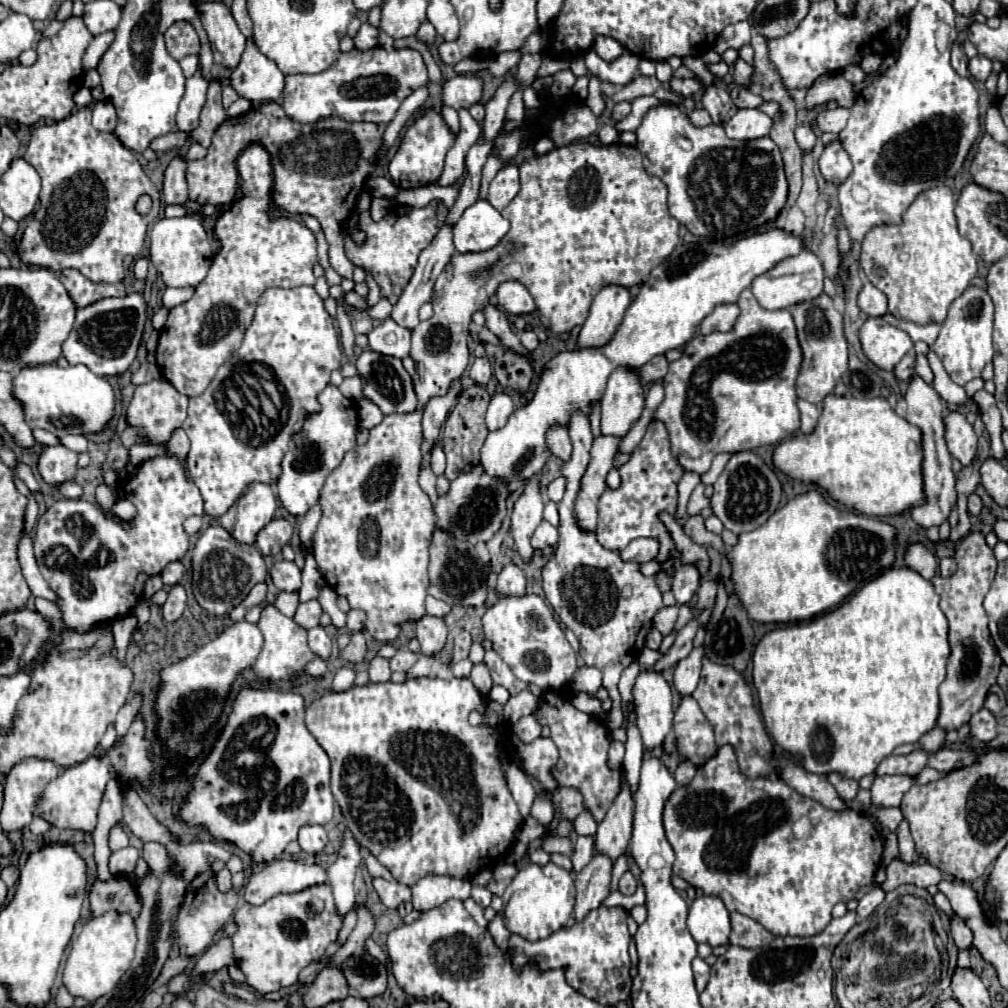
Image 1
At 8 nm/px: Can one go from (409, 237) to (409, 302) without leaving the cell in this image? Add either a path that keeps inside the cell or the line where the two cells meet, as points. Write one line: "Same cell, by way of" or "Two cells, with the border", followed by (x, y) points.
Two cells, with the border (393, 305), (397, 303), (405, 286), (407, 286), (408, 281), (411, 279), (412, 273), (418, 264), (420, 253), (428, 245), (431, 245), (437, 233)

